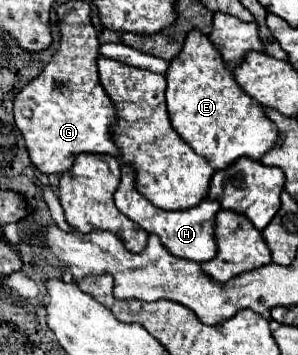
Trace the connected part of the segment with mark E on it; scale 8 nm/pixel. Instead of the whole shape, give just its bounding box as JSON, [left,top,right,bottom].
[165,30,279,170]

